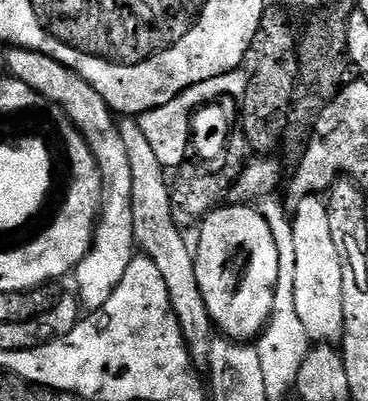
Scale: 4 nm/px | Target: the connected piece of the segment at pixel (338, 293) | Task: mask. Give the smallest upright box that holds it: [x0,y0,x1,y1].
[292,196,344,340]

